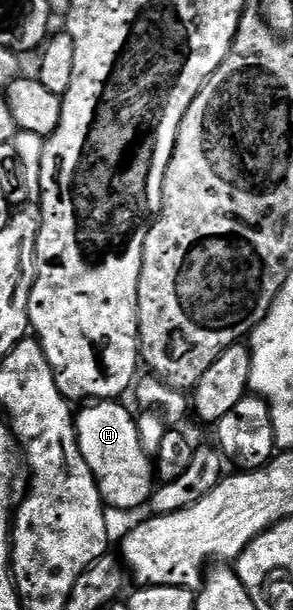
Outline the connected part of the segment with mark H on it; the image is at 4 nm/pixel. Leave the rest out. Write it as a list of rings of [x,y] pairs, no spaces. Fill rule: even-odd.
[[[98,400],[83,405],[76,414],[78,447],[107,507],[134,510],[137,506],[145,507],[149,503],[150,496],[156,489],[156,471],[151,455],[146,454],[140,444],[135,415],[130,415],[122,404],[118,400]]]

